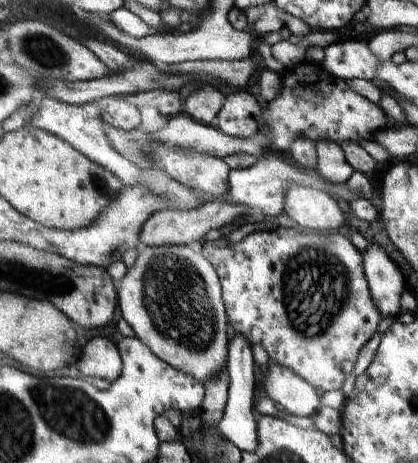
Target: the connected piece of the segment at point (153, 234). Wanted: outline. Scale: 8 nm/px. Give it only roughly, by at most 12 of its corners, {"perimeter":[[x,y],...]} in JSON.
{"perimeter":[[221,201],[165,209],[141,227],[148,247],[199,246],[244,214]]}

